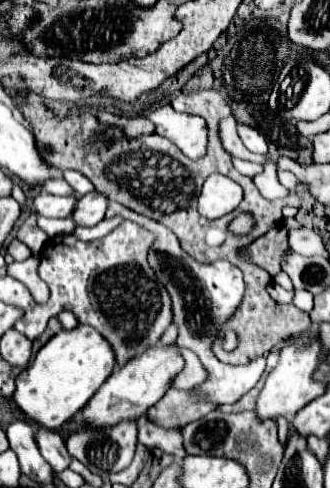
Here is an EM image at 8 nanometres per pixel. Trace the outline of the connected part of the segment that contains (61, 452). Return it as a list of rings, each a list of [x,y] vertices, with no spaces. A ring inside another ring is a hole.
[[[39,428],[35,434],[35,442],[41,450],[41,456],[51,464],[51,468],[55,472],[61,472],[69,466],[71,456],[65,448],[65,440],[57,432],[47,430],[47,428]]]

